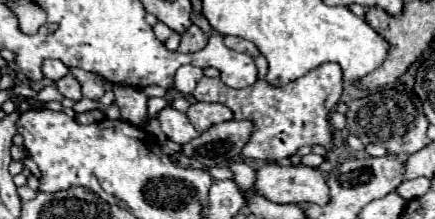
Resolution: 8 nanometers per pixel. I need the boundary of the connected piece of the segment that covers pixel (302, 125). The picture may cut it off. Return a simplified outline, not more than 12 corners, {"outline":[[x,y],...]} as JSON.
{"outline":[[338,65],[290,85],[230,89],[202,77],[196,101],[250,119],[246,159],[332,145]]}

